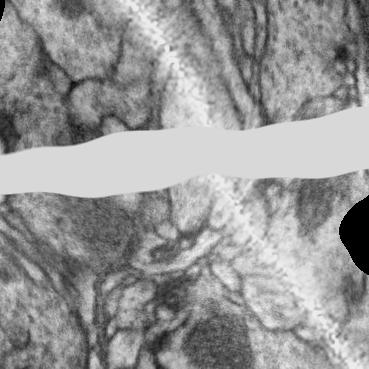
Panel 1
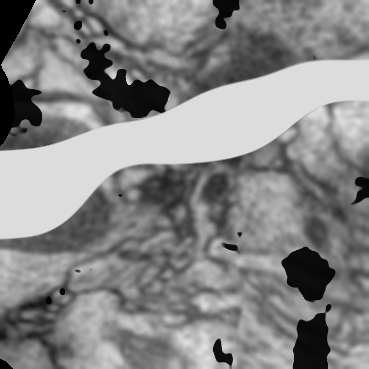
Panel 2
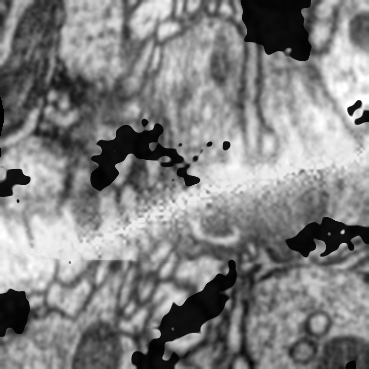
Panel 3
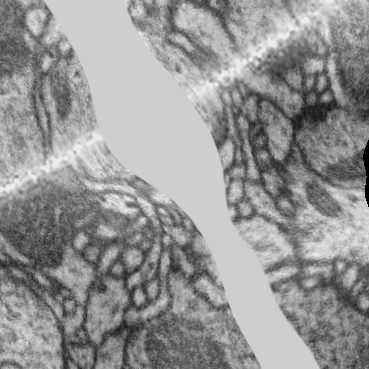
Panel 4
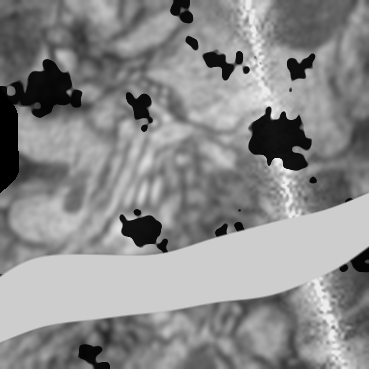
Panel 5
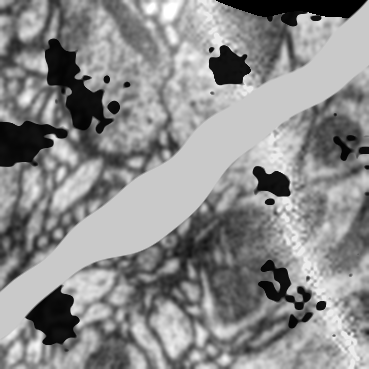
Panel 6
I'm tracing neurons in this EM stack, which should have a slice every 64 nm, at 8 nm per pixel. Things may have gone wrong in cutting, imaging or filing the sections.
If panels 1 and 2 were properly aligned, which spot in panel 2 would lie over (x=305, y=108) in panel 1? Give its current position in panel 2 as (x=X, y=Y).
(x=181, y=358)

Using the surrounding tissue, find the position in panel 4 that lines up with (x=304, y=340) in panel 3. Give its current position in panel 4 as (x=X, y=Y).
(x=6, y=362)

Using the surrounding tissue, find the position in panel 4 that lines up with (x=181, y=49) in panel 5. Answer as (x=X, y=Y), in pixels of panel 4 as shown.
(x=185, y=55)

